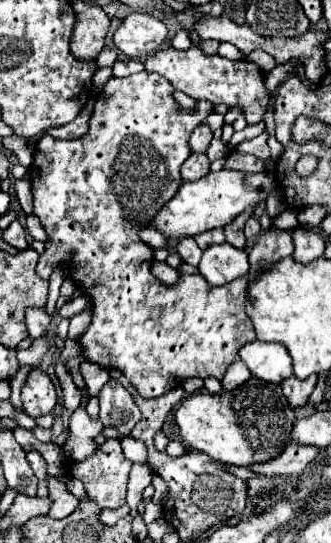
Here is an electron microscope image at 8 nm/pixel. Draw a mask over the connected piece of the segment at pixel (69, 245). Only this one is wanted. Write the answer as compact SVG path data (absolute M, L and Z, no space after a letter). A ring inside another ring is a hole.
M140 72L140 74L132 74L132 76L126 76L126 78L110 78L106 82L106 86L102 88L102 92L98 94L98 100L96 100L96 112L92 114L92 128L90 132L80 138L80 140L58 140L58 138L52 138L52 136L42 136L40 142L36 144L36 150L34 150L34 164L30 168L30 178L32 178L32 196L34 196L34 214L40 218L46 234L48 234L48 242L46 242L46 250L44 254L40 256L40 262L36 266L36 274L44 280L50 280L50 274L56 270L56 266L62 266L64 274L67 278L70 278L74 285L81 286L82 292L92 300L92 322L88 326L88 330L80 336L80 346L82 346L82 352L86 356L86 360L94 362L94 364L100 364L104 368L118 368L128 380L130 384L136 388L136 392L142 396L142 398L158 398L162 394L166 394L168 390L172 390L174 386L182 384L186 378L190 376L196 376L196 378L208 378L208 376L214 376L218 380L222 380L222 376L226 374L226 368L234 362L236 354L238 354L238 346L244 346L246 342L252 342L256 340L256 334L254 334L254 324L250 322L248 314L246 314L246 290L248 290L248 284L250 280L246 276L234 280L234 282L228 282L224 286L210 286L204 278L180 278L174 286L164 286L160 284L160 280L156 280L152 276L152 262L154 262L154 248L148 246L146 242L142 242L140 238L140 230L144 230L146 226L150 226L150 222L154 220L154 216L158 214L158 210L170 200L174 198L174 194L178 192L178 188L182 186L182 178L180 178L180 168L182 164L186 162L186 158L190 156L190 150L188 150L188 138L194 130L194 126L198 126L210 112L212 112L212 104L206 102L206 100L200 100L198 102L198 110L196 114L188 114L186 110L182 110L176 100L174 100L174 88L172 84L162 78L160 74L150 74L150 72Z

